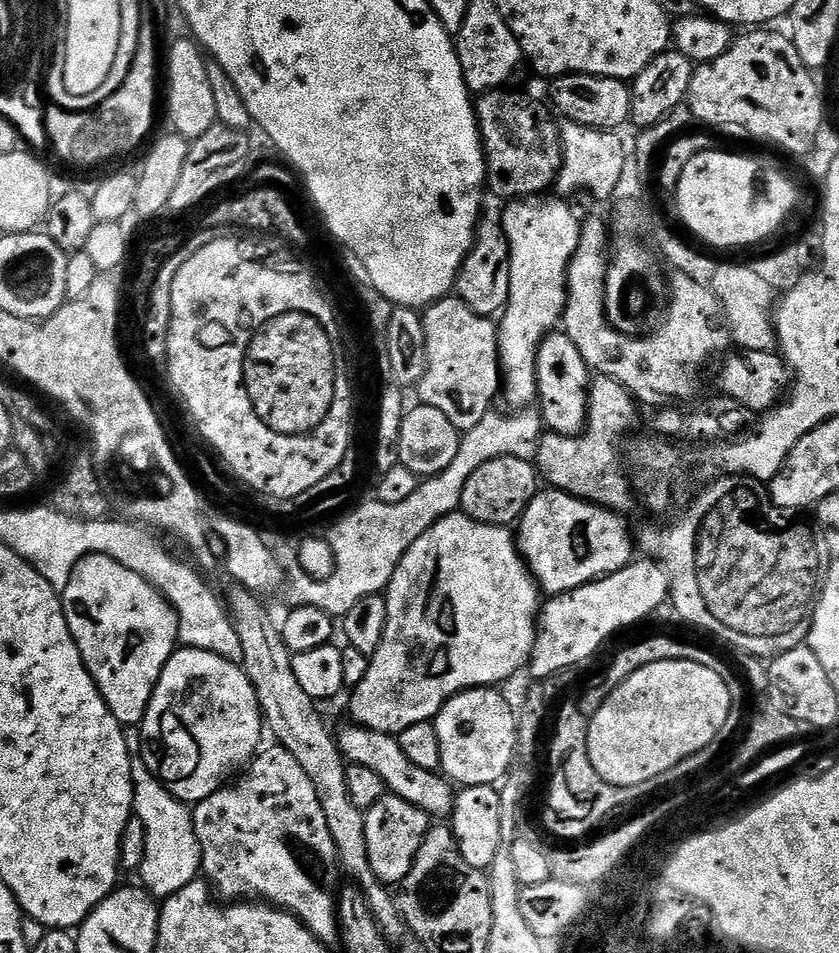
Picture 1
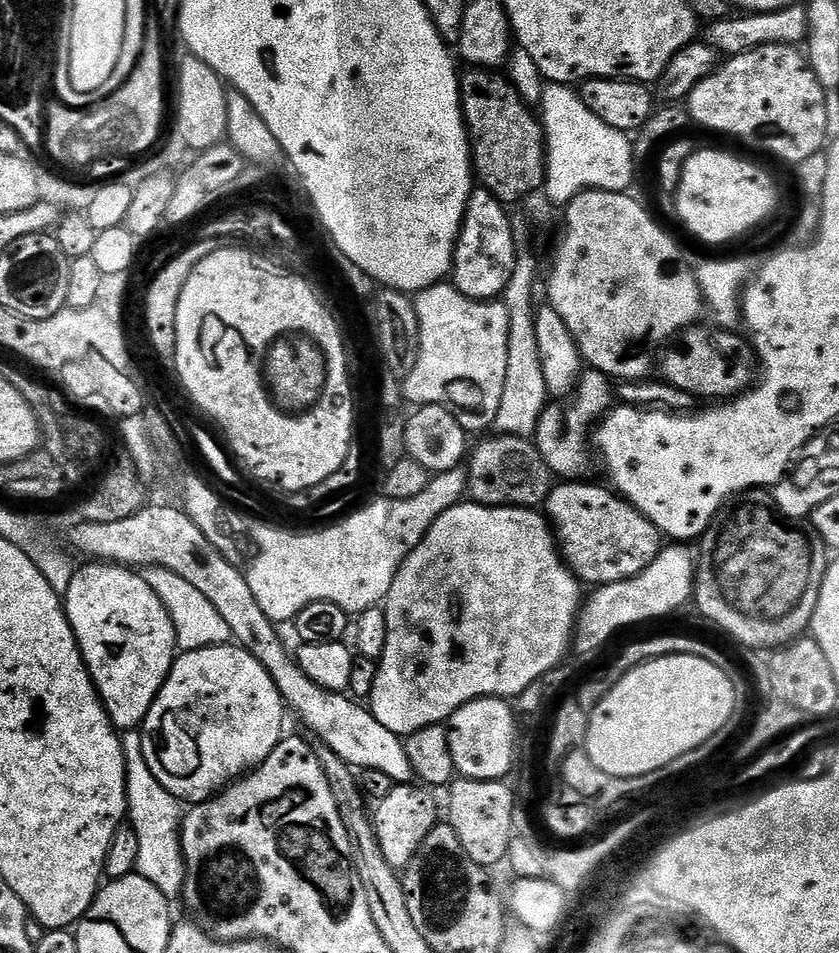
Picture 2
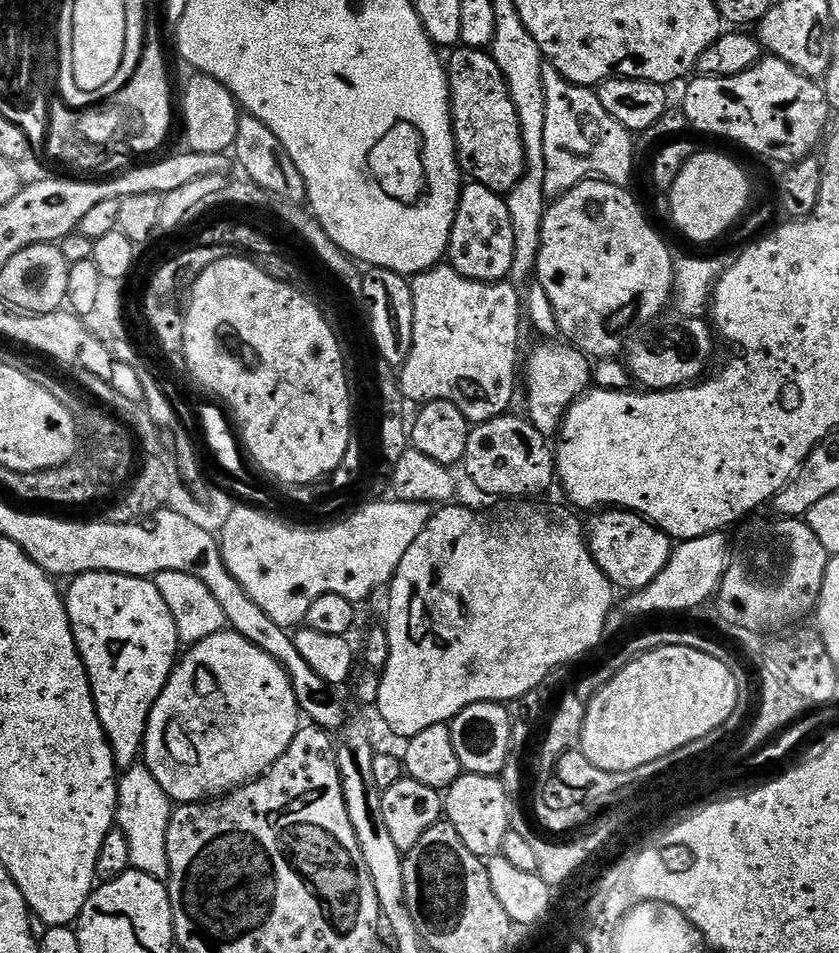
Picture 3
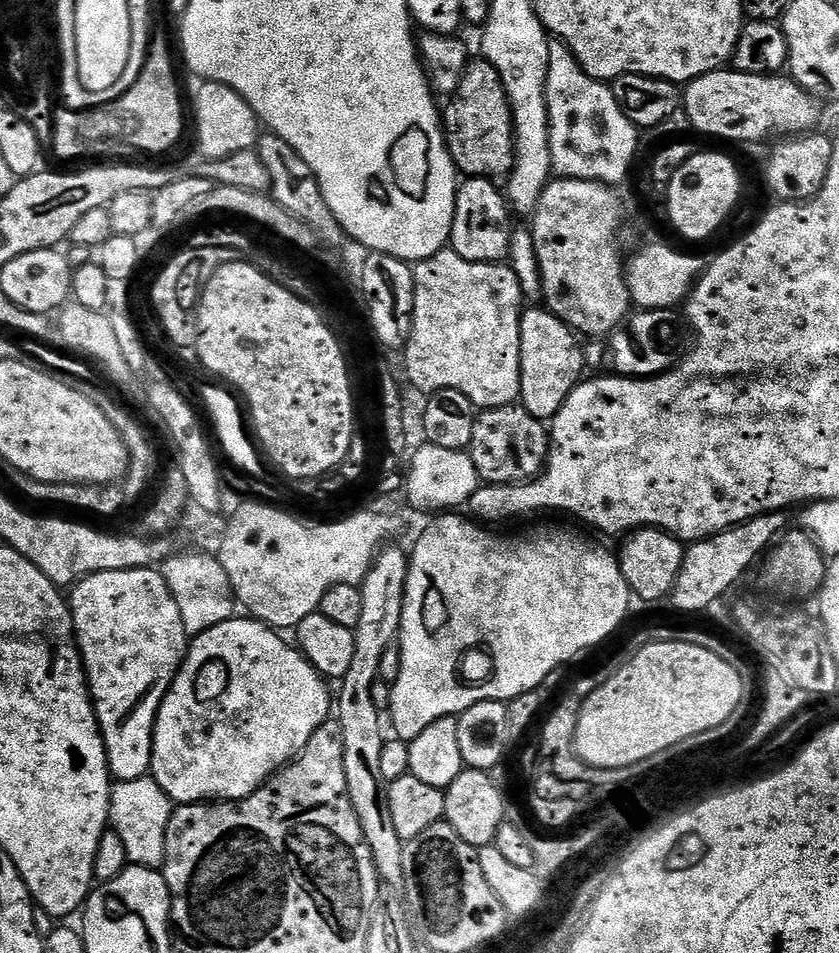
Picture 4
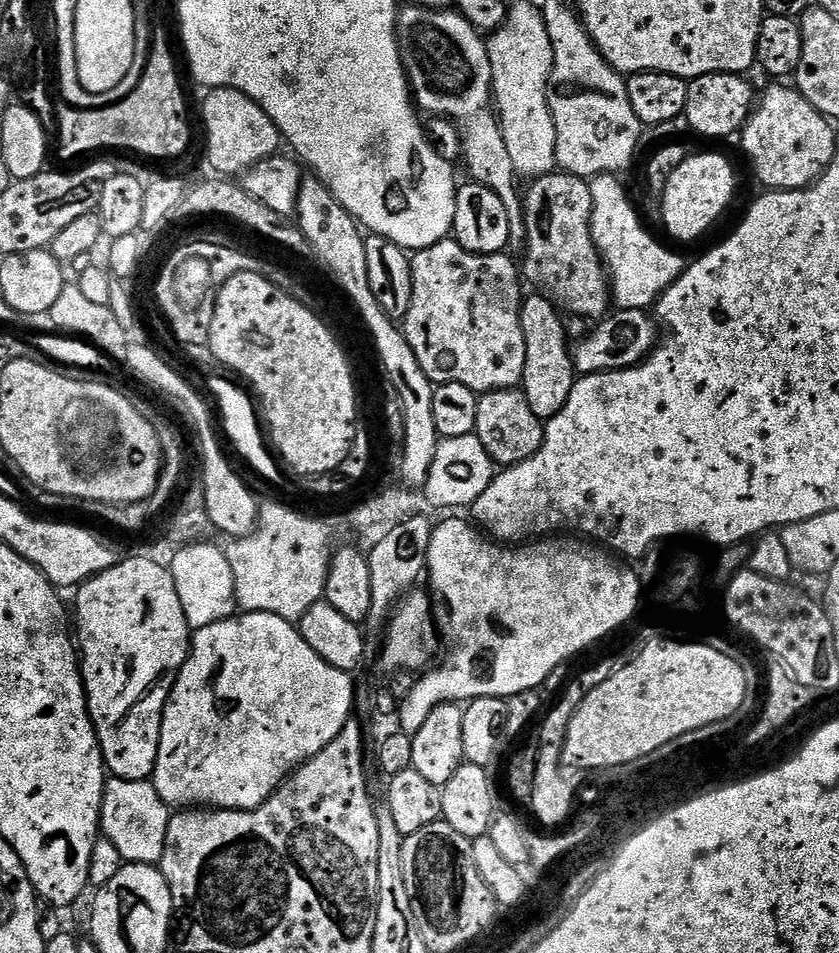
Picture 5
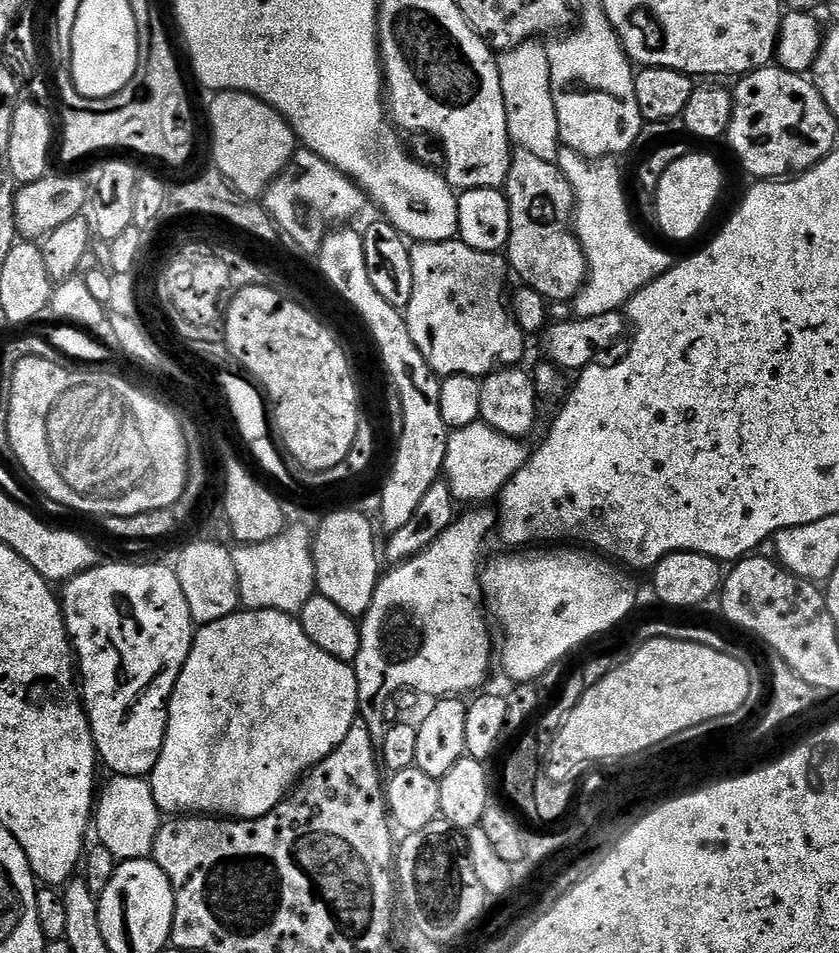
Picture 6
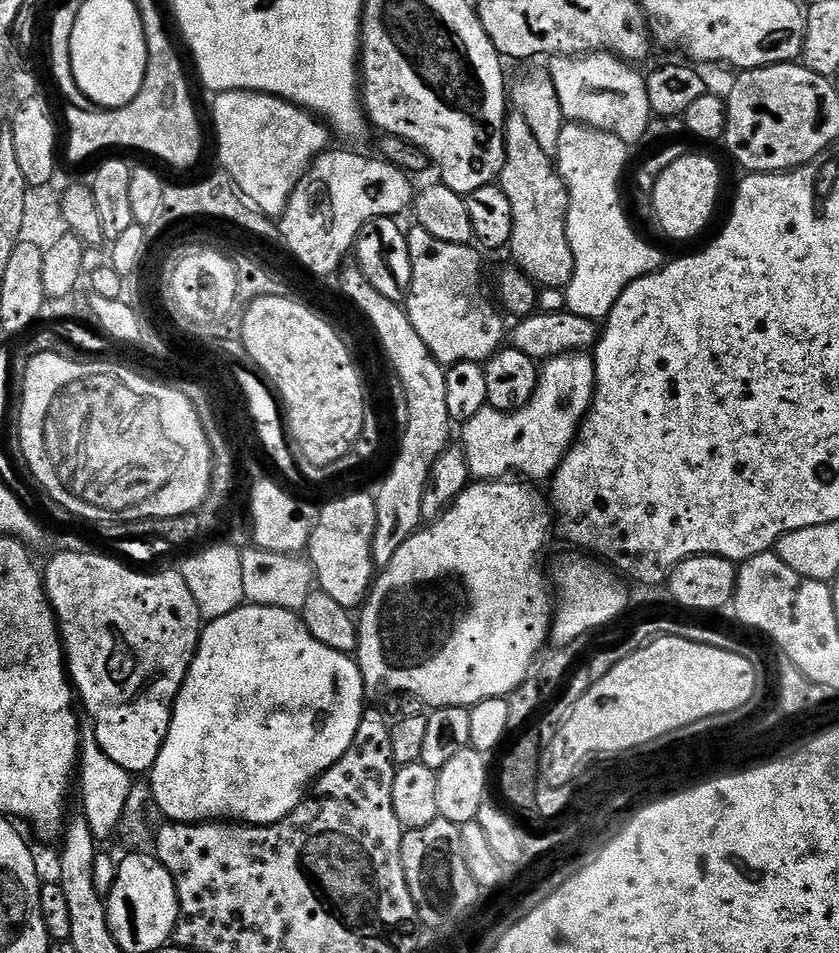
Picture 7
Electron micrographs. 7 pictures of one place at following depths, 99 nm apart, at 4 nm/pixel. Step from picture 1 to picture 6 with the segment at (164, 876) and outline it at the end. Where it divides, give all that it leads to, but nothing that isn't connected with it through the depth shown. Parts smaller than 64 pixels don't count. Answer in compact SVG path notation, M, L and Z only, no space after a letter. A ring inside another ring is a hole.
M113 775L111 779L94 806L95 839L114 854L117 862L149 859L162 823L162 813L158 802L154 802L152 785L142 776Z

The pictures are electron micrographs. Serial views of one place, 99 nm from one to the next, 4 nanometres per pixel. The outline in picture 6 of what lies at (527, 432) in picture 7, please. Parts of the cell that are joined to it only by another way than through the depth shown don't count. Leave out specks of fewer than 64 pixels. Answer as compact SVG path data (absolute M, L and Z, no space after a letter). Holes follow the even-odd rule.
M477 422L465 428L455 429L449 435L446 446L446 458L444 459L443 479L447 480L452 496L457 502L468 503L468 506L477 502L488 502L488 499L499 497L500 491L508 485L510 478L522 470L522 466L528 461L529 449L524 449L519 439L515 436L504 436L496 432L489 424Z

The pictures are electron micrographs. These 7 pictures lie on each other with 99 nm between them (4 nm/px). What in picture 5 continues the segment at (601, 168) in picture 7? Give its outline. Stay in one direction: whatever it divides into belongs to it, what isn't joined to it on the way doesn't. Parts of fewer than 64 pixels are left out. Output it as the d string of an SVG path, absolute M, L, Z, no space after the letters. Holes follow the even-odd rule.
M616 174L591 177L588 189L592 195L592 241L604 261L610 285L610 300L620 310L648 310L660 295L685 270L686 260L659 244L644 229L634 205L628 201L628 192L620 185Z

